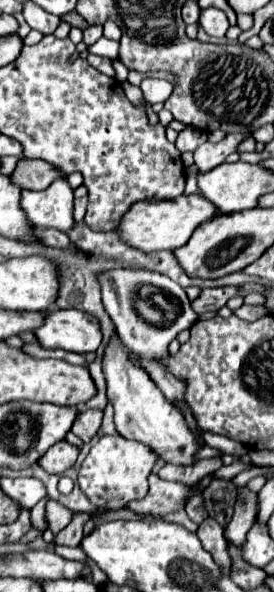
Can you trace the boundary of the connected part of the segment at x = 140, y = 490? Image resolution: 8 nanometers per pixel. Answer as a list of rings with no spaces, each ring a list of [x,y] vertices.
[[[103,435],[85,457],[79,469],[79,489],[97,509],[121,509],[131,499],[143,499],[147,495],[147,477],[153,465],[159,461],[157,453],[149,445],[141,445],[133,439],[117,435]]]

